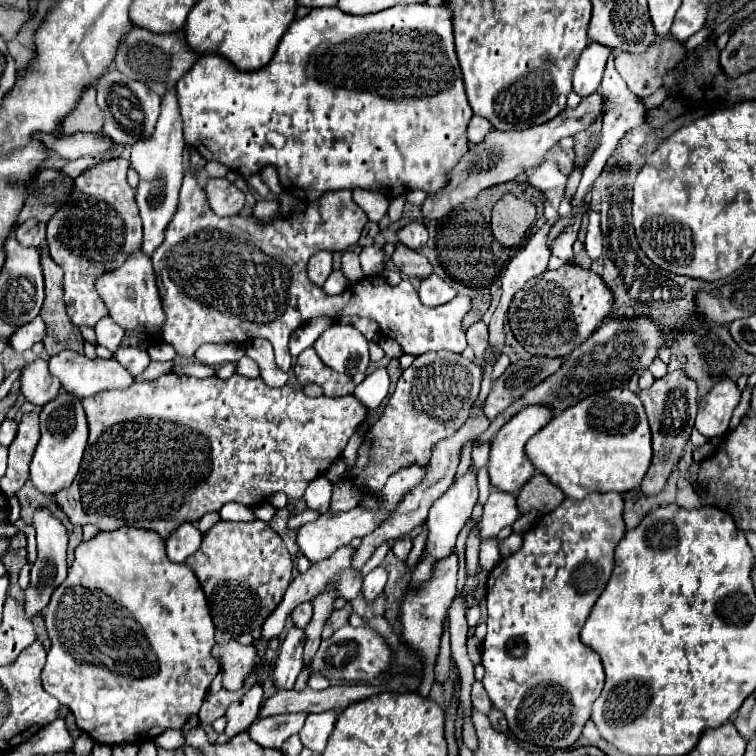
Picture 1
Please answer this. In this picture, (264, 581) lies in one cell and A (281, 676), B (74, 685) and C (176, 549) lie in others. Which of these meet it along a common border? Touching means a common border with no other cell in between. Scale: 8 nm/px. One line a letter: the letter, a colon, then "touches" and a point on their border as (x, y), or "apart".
A: apart
B: touches (204, 595)
C: touches (198, 548)

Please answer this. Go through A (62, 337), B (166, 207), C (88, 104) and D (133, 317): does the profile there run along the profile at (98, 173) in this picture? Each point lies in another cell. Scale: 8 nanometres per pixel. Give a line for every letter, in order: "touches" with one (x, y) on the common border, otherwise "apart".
A: touches (62, 286)
B: touches (140, 217)
C: apart
D: touches (107, 272)

